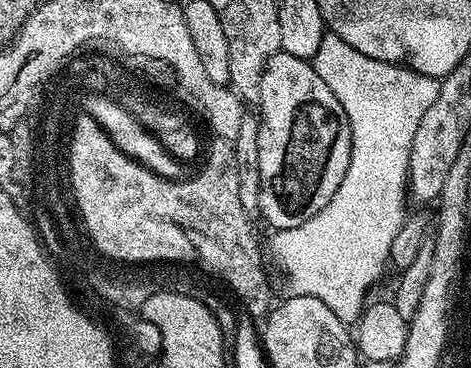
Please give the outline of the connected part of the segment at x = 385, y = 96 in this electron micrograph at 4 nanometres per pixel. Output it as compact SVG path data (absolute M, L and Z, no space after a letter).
M327 33L322 38L320 49L316 49L312 62L316 73L320 73L320 81L324 81L324 85L336 93L336 101L340 101L340 105L344 105L344 113L348 113L348 125L352 133L350 160L344 181L340 181L328 205L324 205L320 213L308 217L304 225L283 231L275 230L270 239L270 251L279 269L286 274L290 295L320 297L320 301L329 305L342 323L350 325L364 310L366 290L377 281L382 270L387 270L392 241L408 215L406 174L412 137L416 133L416 125L420 125L420 117L424 117L424 109L436 101L439 80L416 73L411 67L403 67L400 63L364 57L364 53L352 49L348 41L333 33Z

